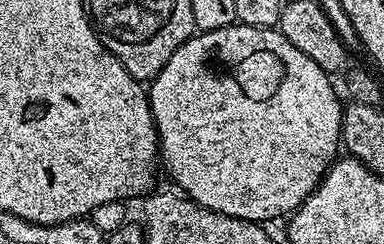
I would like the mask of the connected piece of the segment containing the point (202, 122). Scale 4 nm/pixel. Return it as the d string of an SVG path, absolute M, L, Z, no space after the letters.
M232 25L225 29L199 31L192 35L189 41L185 41L185 45L181 45L181 49L177 49L177 53L173 53L173 57L169 57L165 69L161 69L161 73L149 83L151 112L155 118L155 127L159 131L161 159L165 164L165 171L175 178L174 186L194 203L250 223L263 225L268 222L266 219L290 216L313 194L326 175L327 168L335 162L335 150L340 150L341 147L344 104L339 103L339 95L335 92L331 79L332 76L323 71L317 61L309 61L309 57L305 57L305 53L301 53L297 45L289 45L287 38L277 29Z

